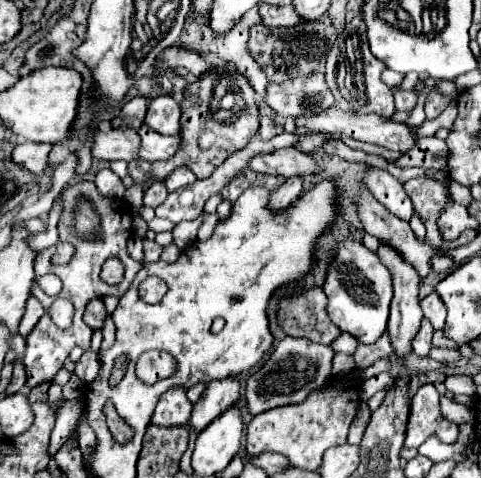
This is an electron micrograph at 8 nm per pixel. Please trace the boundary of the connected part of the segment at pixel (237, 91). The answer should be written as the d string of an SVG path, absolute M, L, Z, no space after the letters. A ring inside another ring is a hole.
M233 66L225 68L215 68L211 74L203 76L199 82L191 84L185 92L185 98L181 102L181 138L183 146L179 148L179 154L167 162L145 162L145 160L135 160L129 164L129 174L131 178L143 186L143 190L151 184L145 180L145 174L153 174L155 180L165 180L171 170L177 166L187 166L195 172L197 178L207 178L215 164L209 164L209 152L215 154L231 154L235 150L245 148L253 136L259 132L259 108L255 104L255 92L249 86L249 82L237 74ZM211 132L213 132L213 142L211 142Z

